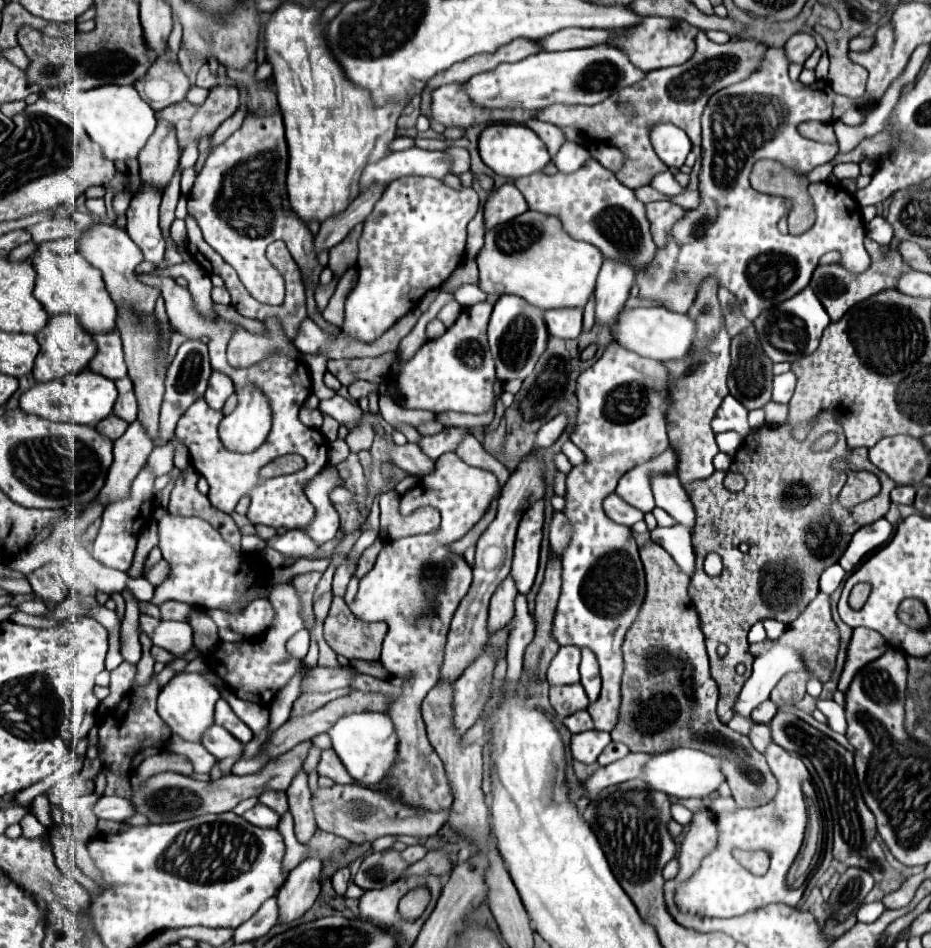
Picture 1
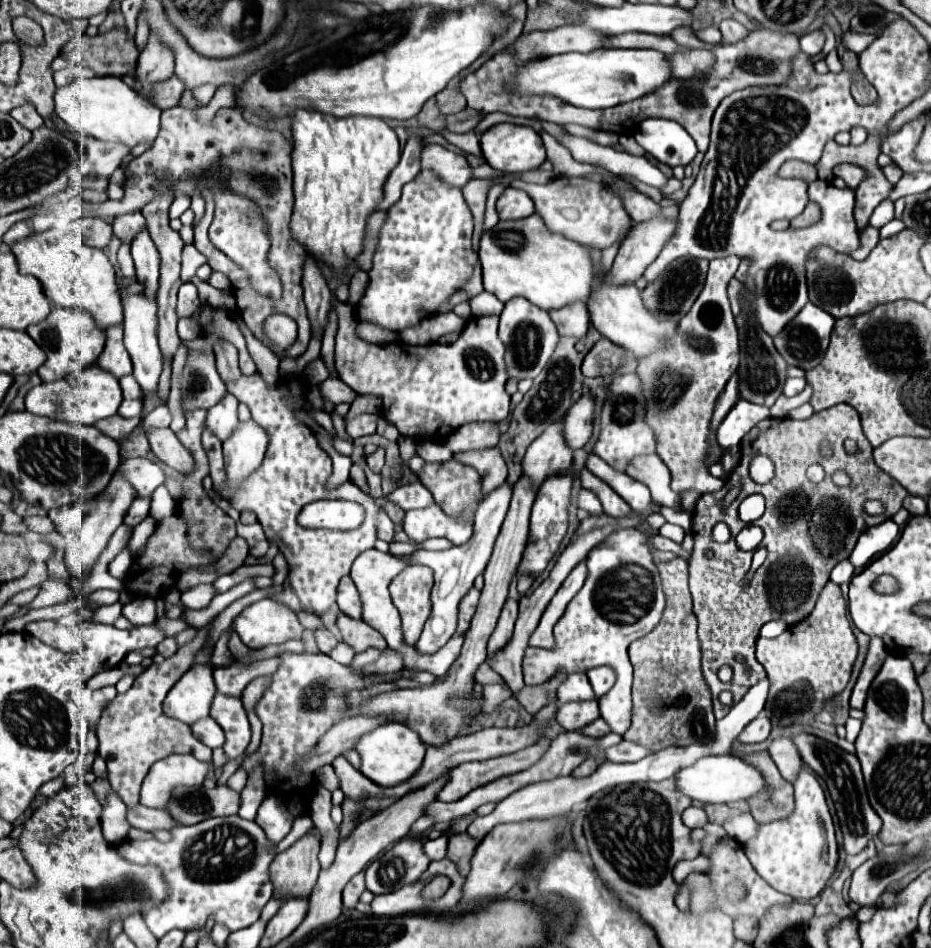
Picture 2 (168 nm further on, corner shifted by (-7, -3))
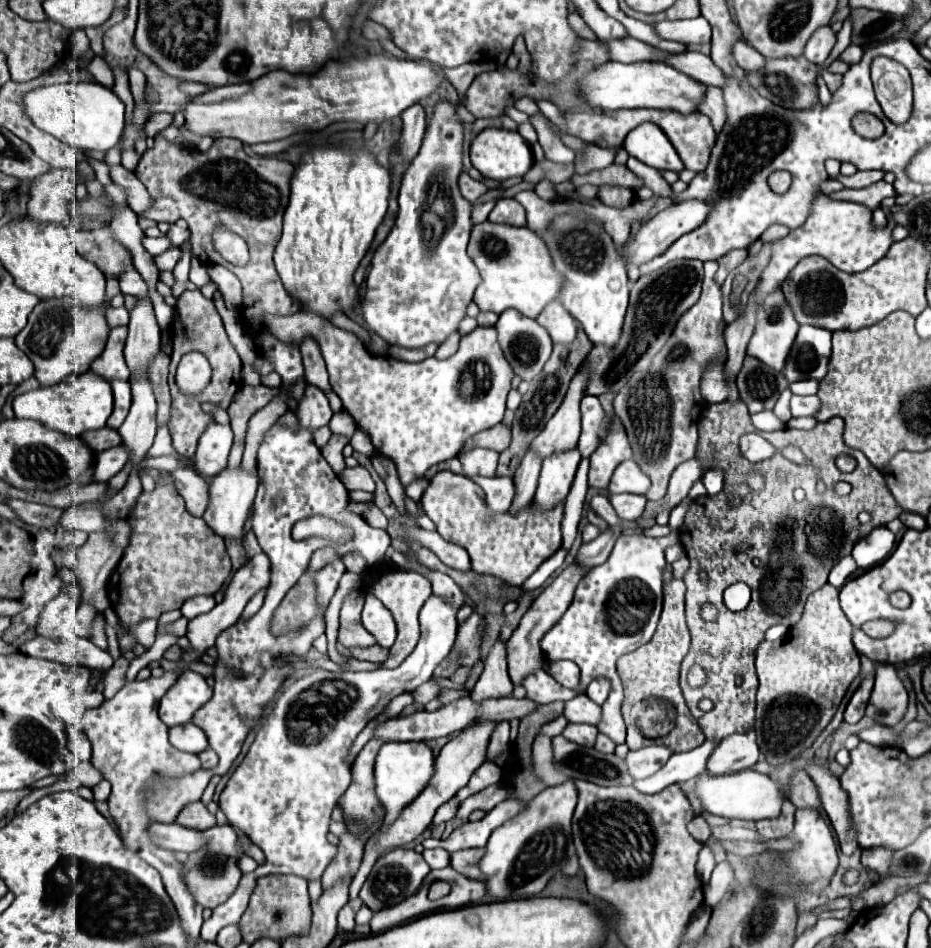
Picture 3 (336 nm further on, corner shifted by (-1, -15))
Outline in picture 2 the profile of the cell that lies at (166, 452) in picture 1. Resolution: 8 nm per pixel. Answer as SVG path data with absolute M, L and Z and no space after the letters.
M130 458L120 464L120 472L138 490L140 496L150 496L160 484L164 484L164 470L158 462L148 458Z

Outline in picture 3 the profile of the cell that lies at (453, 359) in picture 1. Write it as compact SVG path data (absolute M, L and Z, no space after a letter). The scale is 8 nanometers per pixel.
M296 312L292 316L264 316L264 328L288 346L300 346L306 338L312 338L320 346L330 374L332 390L340 396L344 410L354 418L358 428L362 428L370 436L376 452L396 464L398 478L404 488L410 482L422 478L430 466L458 456L468 438L502 422L514 372L496 340L496 328L478 326L474 332L462 336L460 348L454 356L446 360L426 358L416 364L402 362L390 356L370 356L370 352L354 334L328 324L312 312Z

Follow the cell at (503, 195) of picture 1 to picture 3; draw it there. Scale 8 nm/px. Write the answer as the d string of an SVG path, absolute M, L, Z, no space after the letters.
M500 198L494 210L490 212L488 220L498 222L498 224L510 224L510 226L526 226L524 208L514 198Z

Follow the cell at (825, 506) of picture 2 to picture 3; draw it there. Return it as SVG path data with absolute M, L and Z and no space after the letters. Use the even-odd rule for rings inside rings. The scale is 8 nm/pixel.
M740 398L736 402L720 402L706 408L698 422L696 460L702 462L704 470L722 470L724 488L716 496L696 498L680 526L680 542L690 558L690 570L686 572L684 582L688 588L686 622L692 634L692 646L680 670L680 688L692 716L710 742L718 742L730 732L754 730L754 692L758 690L754 654L758 644L764 640L766 630L774 624L794 626L802 616L806 598L828 582L830 568L842 556L852 552L856 540L870 534L872 528L898 518L902 512L890 494L882 472L874 468L862 452L844 448L842 418L818 422L816 428L808 432L790 428L782 432L758 432L776 448L784 448L788 444L798 446L810 466L796 466L782 454L774 454L758 464L748 462L738 448L738 438L746 432L758 430L752 426L748 408ZM840 454L856 458L858 464L854 472L844 474L836 468L834 460ZM752 470L764 474L762 492L754 492L748 484L744 484L744 476ZM840 480L852 484L852 492L844 498L834 492L834 484ZM818 482L826 488L822 494L816 488ZM796 488L806 490L806 498L802 502L794 500ZM728 492L740 494L742 504L738 510L728 508ZM860 512L868 512L872 520L868 524L860 524L856 518ZM742 544L750 544L750 548L742 552ZM752 558L758 558L760 566L754 566ZM700 570L708 574L708 582L700 580ZM736 582L744 582L752 590L752 600L742 612L730 612L722 604L722 592ZM704 602L718 606L720 614L716 622L704 622L700 618L700 606ZM692 664L700 664L708 672L708 682L702 688L690 688L686 682L686 674ZM738 676L742 678L740 686L736 684ZM702 698L710 698L714 702L712 712L704 714L698 708Z

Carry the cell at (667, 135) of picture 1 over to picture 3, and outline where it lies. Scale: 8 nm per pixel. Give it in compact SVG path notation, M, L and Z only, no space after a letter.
M652 122L636 126L624 140L624 148L630 156L656 170L684 170L680 156L674 152L668 136Z

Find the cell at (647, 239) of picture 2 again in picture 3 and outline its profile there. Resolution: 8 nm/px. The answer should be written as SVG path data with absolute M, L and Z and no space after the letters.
M684 200L684 202L680 202L680 204L672 204L670 208L658 212L654 218L646 220L646 222L640 226L638 234L628 242L626 252L622 252L622 258L624 258L626 262L634 262L636 266L640 266L640 264L644 264L646 260L652 260L654 256L660 256L662 252L666 252L666 248L668 248L674 240L678 240L678 236L682 236L682 234L686 234L686 232L692 232L694 228L702 226L704 220L708 218L710 210L712 210L710 204L704 202L704 200Z

